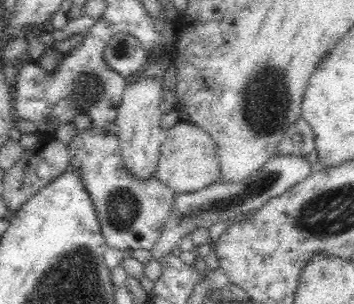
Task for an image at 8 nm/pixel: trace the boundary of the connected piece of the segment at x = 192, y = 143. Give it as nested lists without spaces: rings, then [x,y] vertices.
[[[179,122],[166,131],[167,140],[162,143],[155,178],[174,193],[196,192],[220,179],[218,148],[214,140],[202,129],[188,122]]]

